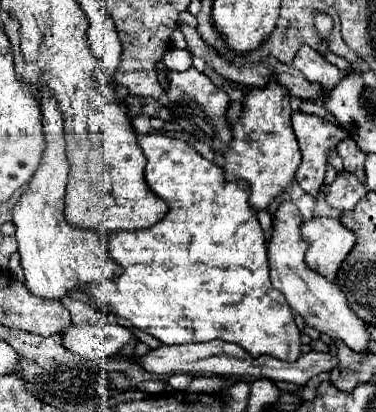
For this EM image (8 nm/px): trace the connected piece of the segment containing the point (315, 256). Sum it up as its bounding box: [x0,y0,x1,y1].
[301,218,355,282]

